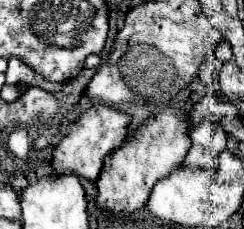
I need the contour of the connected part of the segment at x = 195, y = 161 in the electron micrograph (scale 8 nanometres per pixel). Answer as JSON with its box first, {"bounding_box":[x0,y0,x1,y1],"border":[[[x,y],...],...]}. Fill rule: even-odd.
{"bounding_box":[184,116,226,168],"border":[[[216,116],[206,118],[196,130],[190,130],[192,148],[186,154],[184,164],[194,168],[216,168],[218,152],[226,148],[226,132]]]}

